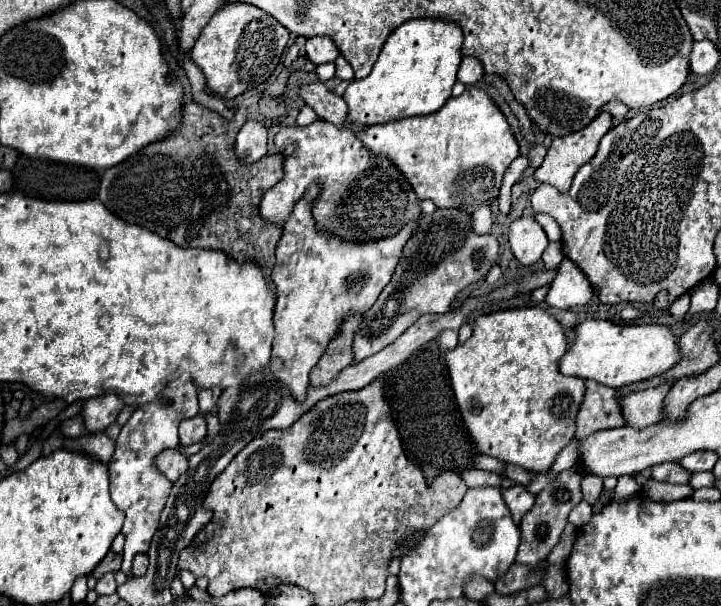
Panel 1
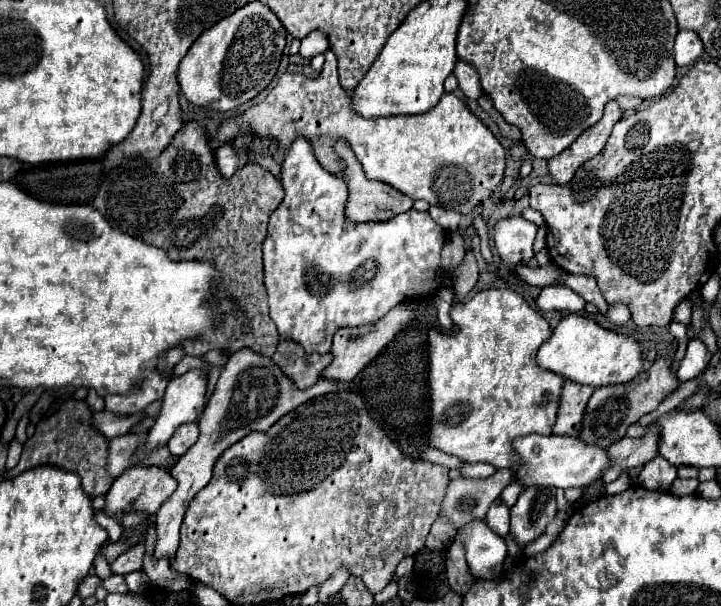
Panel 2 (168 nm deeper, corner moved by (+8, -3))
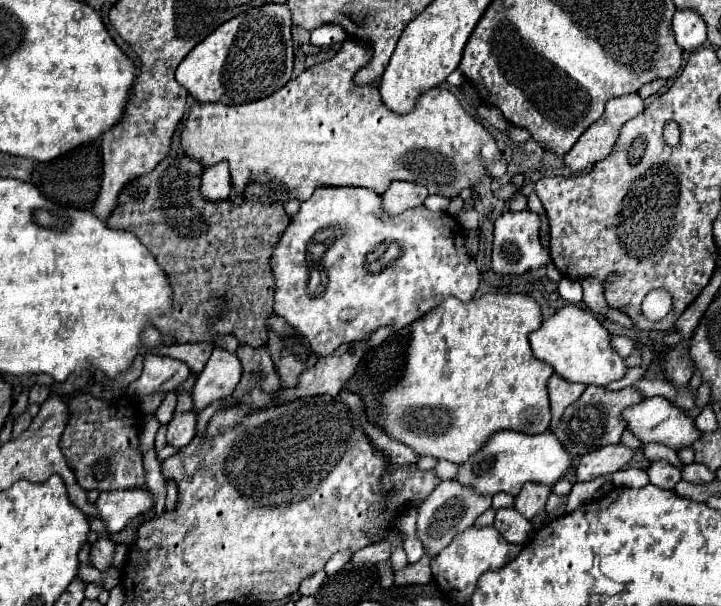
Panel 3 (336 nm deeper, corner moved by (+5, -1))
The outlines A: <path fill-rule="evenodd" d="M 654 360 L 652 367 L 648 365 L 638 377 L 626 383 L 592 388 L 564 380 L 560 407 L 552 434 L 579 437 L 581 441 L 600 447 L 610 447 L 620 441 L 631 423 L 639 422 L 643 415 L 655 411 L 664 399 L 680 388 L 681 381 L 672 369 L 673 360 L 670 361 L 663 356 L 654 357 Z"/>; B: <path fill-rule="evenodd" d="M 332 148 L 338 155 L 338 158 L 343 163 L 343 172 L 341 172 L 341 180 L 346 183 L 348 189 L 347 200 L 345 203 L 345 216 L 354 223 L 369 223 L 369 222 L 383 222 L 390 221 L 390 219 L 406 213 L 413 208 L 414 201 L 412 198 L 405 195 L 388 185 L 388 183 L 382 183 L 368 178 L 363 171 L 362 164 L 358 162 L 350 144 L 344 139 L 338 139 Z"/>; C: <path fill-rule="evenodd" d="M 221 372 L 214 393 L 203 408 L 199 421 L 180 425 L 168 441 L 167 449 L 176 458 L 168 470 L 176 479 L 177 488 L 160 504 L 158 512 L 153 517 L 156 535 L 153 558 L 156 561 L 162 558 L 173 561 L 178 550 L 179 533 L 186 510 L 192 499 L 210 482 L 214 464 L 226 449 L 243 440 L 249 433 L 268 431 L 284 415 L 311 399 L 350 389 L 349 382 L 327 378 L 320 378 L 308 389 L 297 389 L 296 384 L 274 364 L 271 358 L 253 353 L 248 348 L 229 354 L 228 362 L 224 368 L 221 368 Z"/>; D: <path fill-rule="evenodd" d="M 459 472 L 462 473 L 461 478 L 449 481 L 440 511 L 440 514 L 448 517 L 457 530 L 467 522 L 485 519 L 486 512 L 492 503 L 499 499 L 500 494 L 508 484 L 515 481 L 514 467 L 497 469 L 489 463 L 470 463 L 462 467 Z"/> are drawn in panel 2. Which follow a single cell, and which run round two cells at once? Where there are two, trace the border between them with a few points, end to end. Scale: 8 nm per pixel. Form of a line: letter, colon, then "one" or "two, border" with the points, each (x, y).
A: two, border (595, 388), (585, 406), (579, 436)
B: one
C: two, border (197, 422), (198, 434), (196, 440), (189, 448), (175, 457)
D: two, border (497, 470), (490, 476), (461, 476)

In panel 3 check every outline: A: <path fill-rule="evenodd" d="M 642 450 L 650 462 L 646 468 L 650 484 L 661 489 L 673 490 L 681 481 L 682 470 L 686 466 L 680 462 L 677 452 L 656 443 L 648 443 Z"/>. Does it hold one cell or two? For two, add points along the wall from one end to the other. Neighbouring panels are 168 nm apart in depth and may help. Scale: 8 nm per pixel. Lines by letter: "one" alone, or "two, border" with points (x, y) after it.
A: two, border (650, 462), (664, 459), (681, 470)

